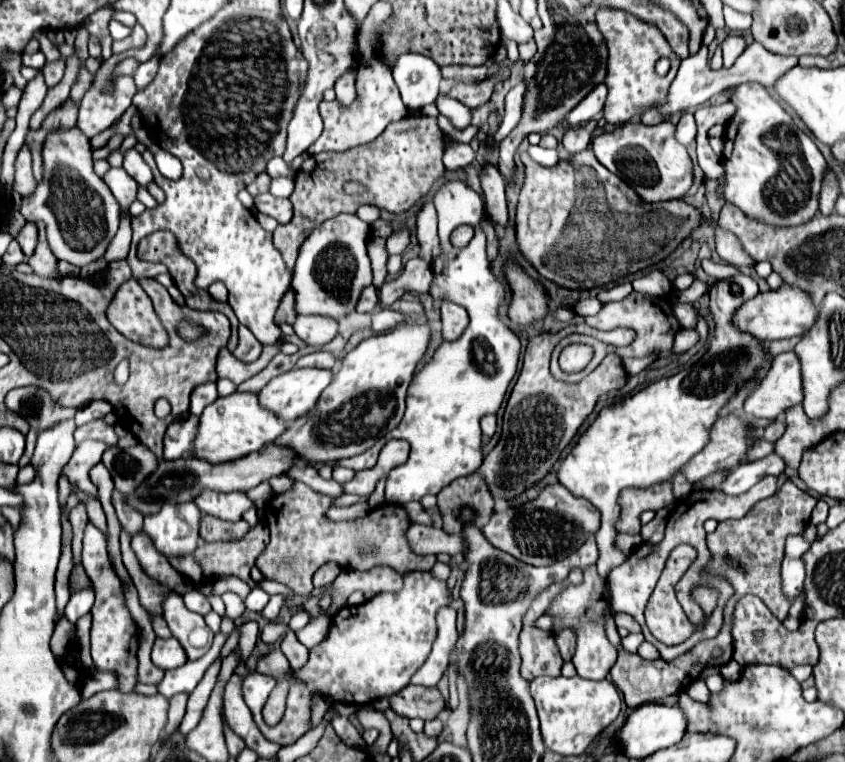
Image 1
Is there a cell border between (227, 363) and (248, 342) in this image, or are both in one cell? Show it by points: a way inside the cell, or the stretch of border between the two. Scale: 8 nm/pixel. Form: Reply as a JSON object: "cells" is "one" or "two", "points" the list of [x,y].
{"cells":"two","points":[[233,353],[236,359],[239,359],[244,363],[253,363],[260,358],[260,355],[263,351],[263,346]]}

